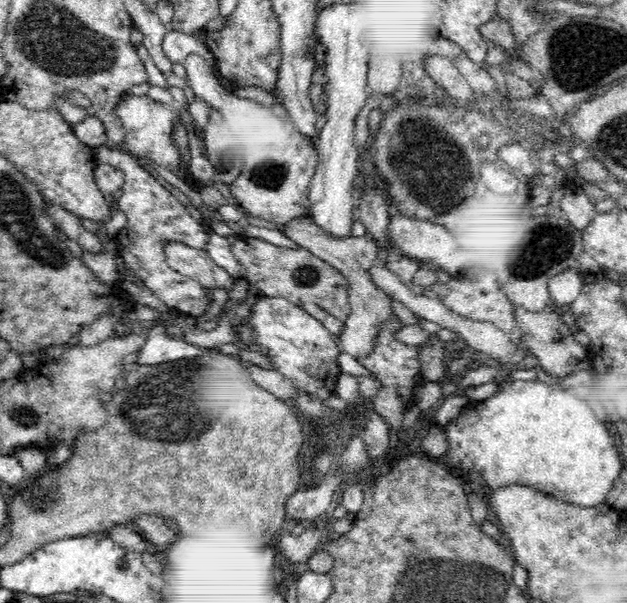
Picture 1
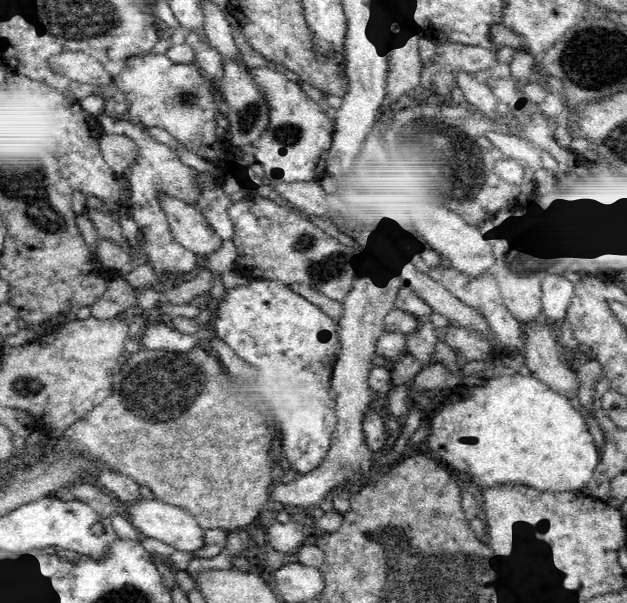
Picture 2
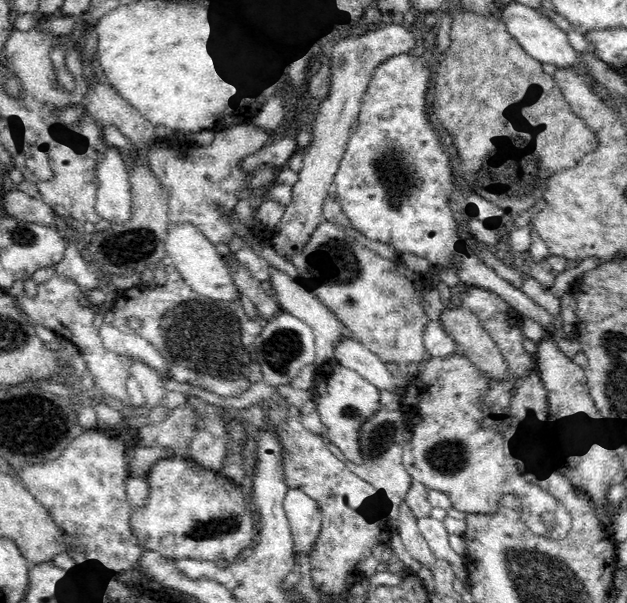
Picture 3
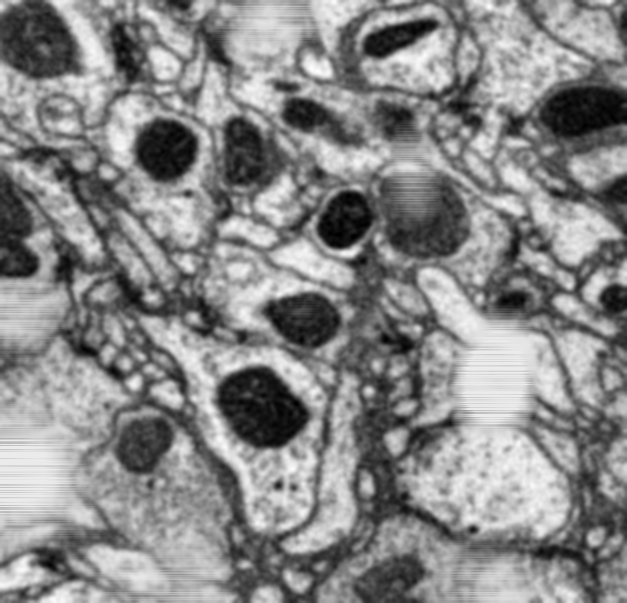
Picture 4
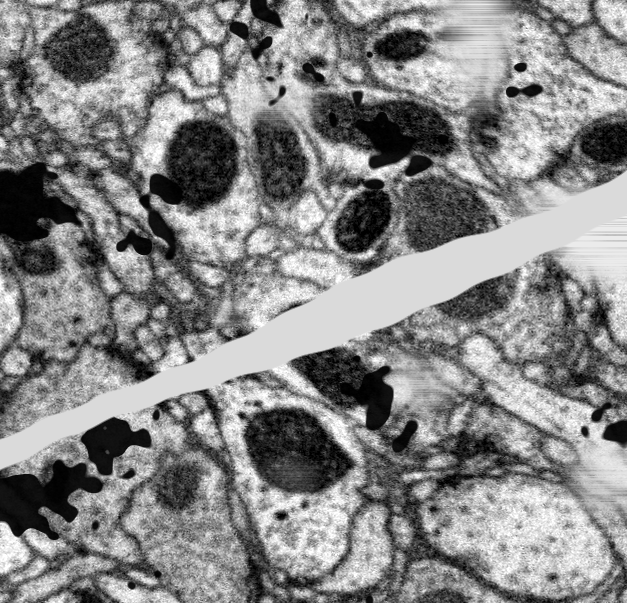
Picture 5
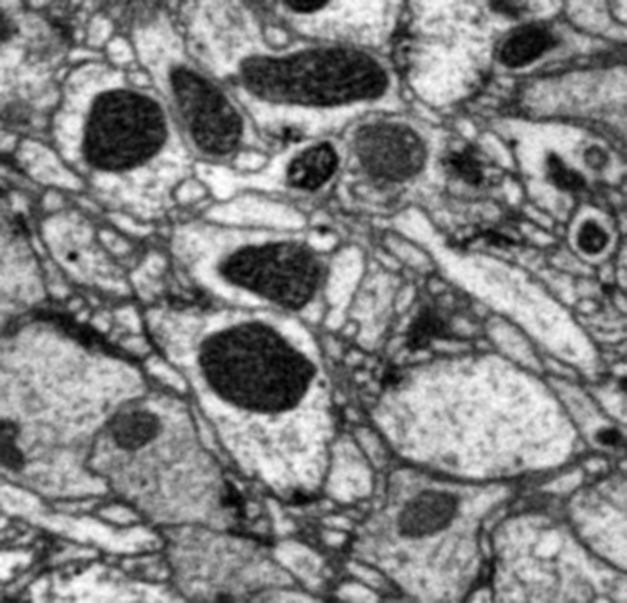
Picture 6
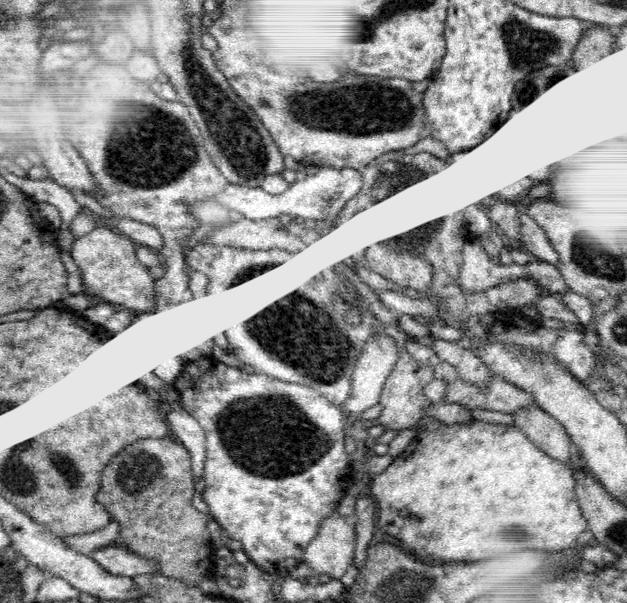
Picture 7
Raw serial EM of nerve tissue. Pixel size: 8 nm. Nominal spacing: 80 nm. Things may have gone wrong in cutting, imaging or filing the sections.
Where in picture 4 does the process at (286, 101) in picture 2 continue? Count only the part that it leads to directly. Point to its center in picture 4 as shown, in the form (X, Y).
(278, 204)

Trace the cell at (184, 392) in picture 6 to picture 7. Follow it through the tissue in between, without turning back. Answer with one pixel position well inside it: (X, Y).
(184, 425)

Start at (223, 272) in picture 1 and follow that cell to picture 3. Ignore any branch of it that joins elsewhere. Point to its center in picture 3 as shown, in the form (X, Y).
(460, 323)

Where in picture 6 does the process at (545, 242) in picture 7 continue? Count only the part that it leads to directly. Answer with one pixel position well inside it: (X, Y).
(500, 153)

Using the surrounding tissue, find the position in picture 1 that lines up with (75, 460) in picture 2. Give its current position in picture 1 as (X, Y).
(90, 495)

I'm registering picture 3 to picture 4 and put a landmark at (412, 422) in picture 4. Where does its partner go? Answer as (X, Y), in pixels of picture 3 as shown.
(256, 138)

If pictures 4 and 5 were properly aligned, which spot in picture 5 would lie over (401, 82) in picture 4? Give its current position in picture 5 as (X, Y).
(427, 88)

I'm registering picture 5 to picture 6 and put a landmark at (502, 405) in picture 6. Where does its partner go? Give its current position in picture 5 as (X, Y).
(547, 524)

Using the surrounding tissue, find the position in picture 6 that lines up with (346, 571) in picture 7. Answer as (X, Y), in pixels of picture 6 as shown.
(377, 502)

